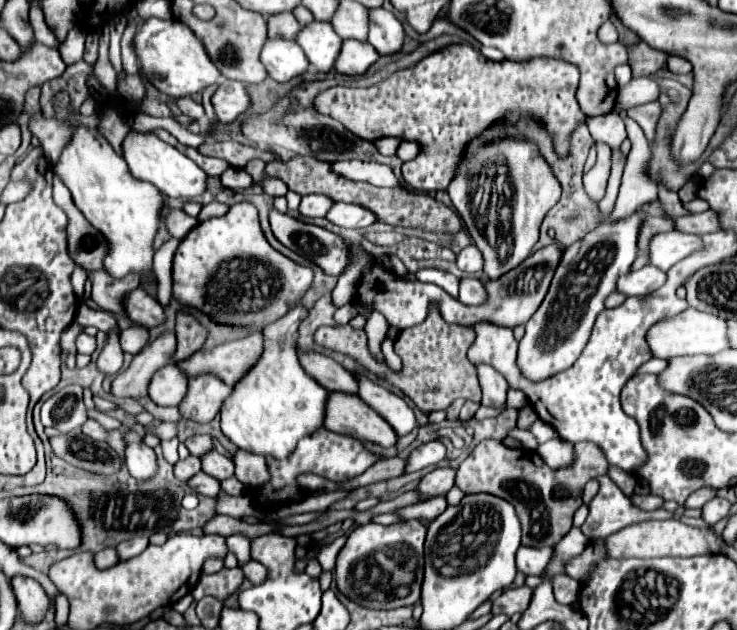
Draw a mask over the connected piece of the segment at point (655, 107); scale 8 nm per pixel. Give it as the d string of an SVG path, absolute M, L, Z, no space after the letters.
M647 102L647 104L641 104L641 106L635 106L627 112L629 118L633 118L641 130L645 132L649 144L655 140L655 126L659 122L659 116L663 112L663 106L659 102Z

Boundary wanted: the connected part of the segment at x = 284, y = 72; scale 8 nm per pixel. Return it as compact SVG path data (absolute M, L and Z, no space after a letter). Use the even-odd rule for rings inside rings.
M267 38L261 50L261 62L267 74L277 82L289 82L309 70L303 50L293 40Z

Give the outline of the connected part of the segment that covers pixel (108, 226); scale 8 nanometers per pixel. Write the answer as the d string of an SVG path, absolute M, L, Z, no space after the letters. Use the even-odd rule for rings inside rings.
M75 126L53 172L61 176L61 182L69 188L83 216L107 238L109 254L103 264L105 270L113 278L123 278L129 272L137 272L139 276L149 274L153 266L153 236L161 222L163 194L153 184L133 178L125 160L115 154L97 128Z

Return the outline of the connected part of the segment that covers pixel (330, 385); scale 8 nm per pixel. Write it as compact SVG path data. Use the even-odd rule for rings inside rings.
M311 350L311 352L299 352L299 362L305 368L305 372L311 378L315 378L325 390L357 394L357 380L333 358L327 358Z

